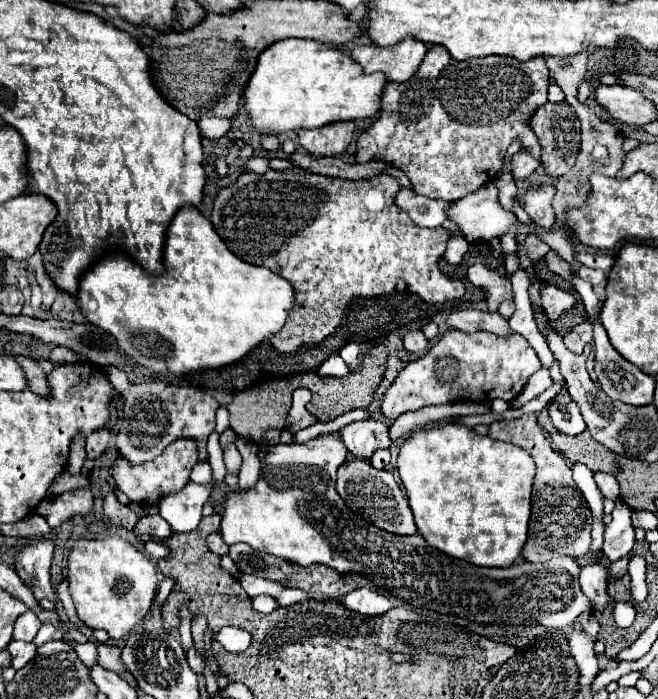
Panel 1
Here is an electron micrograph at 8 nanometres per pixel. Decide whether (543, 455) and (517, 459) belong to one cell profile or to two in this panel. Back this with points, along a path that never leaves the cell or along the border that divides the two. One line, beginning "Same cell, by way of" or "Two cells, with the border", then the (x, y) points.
Two cells, with the border (488, 436), (492, 440), (516, 444), (516, 446), (526, 450), (534, 459), (535, 478), (533, 481), (528, 538)

